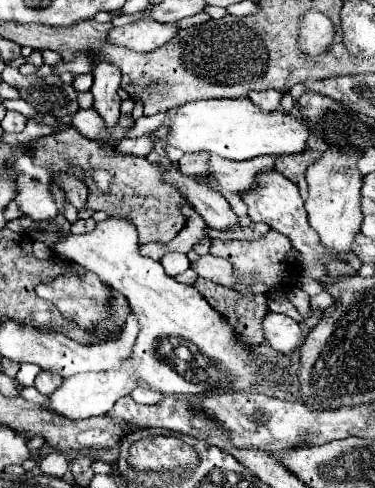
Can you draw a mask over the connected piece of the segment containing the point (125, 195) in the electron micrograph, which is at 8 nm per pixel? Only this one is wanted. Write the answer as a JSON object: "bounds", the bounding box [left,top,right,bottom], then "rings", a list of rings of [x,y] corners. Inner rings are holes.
{"bounds":[30,127,188,243],"rings":[[[74,127],[62,129],[54,135],[34,139],[30,145],[32,161],[38,167],[44,167],[48,171],[66,171],[70,165],[80,169],[80,179],[88,187],[90,195],[87,198],[86,209],[92,211],[104,211],[112,215],[124,215],[126,219],[132,219],[138,231],[138,243],[150,243],[160,241],[168,243],[178,235],[178,231],[186,225],[186,217],[178,211],[178,203],[188,203],[178,195],[178,191],[162,179],[162,167],[150,163],[146,157],[134,157],[134,155],[118,155],[118,151],[108,147],[102,141],[86,139],[84,135],[78,135]],[[104,169],[112,175],[112,187],[108,189],[108,195],[98,191],[94,187],[92,171]]]}

